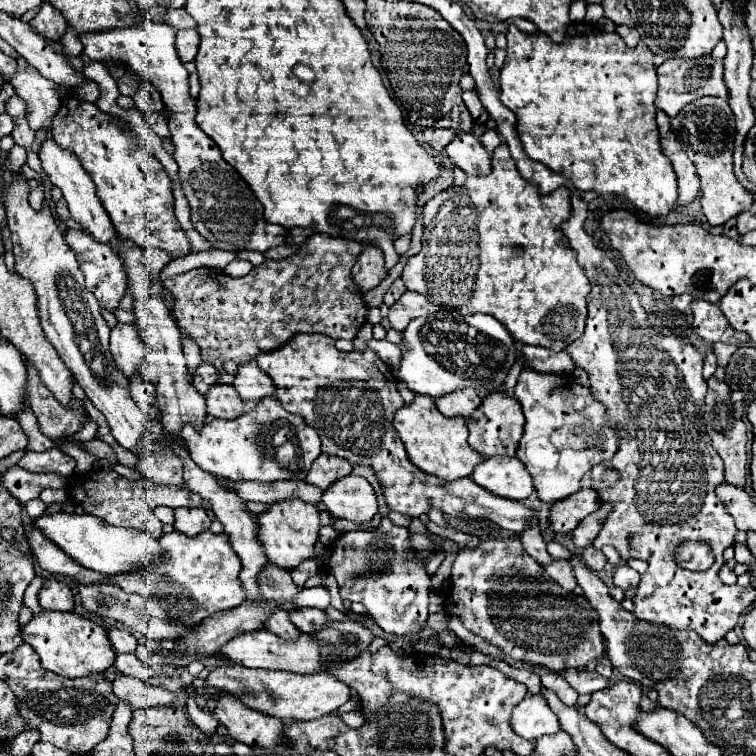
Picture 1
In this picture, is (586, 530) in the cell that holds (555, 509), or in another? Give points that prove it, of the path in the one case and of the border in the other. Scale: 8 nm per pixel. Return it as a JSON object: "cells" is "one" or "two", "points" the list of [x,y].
{"cells":"two","points":[[570,536],[576,529],[576,526],[584,518],[597,512],[603,503]]}

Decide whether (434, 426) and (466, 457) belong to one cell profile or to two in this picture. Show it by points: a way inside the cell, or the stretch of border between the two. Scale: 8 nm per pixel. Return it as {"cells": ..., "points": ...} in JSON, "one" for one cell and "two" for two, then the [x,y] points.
{"cells":"one","points":[[449,446]]}

